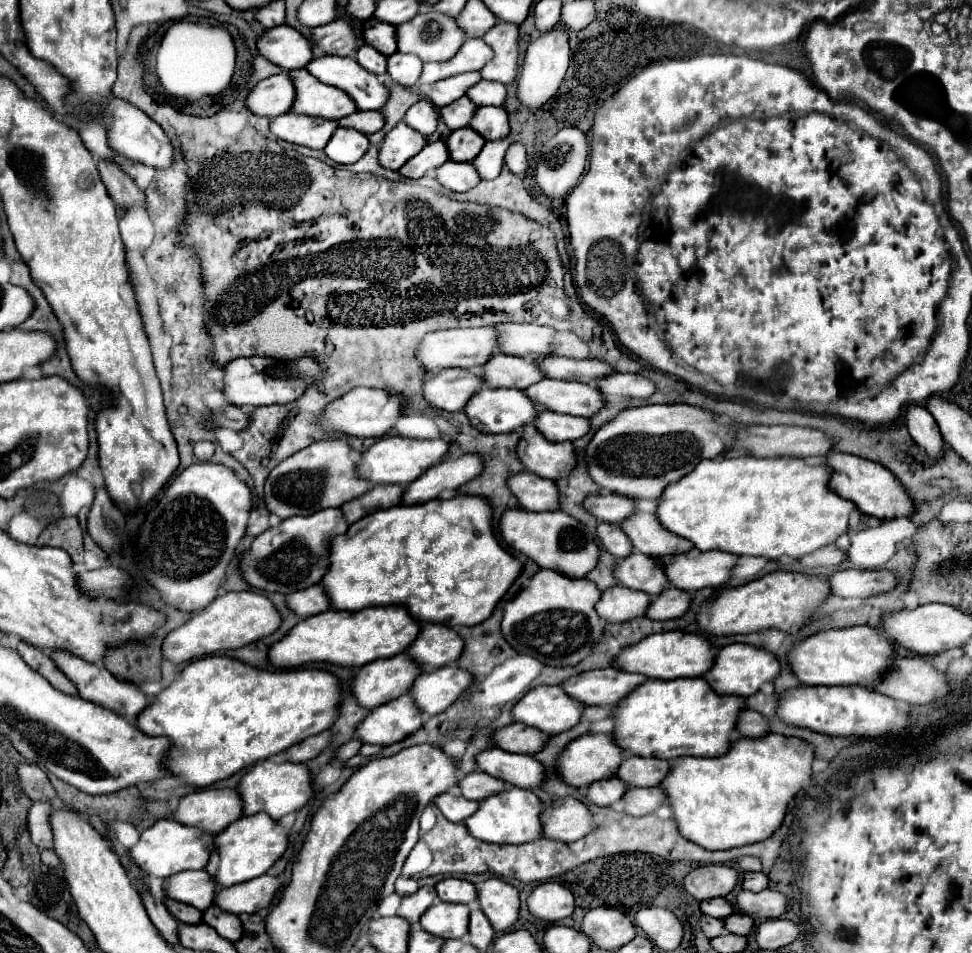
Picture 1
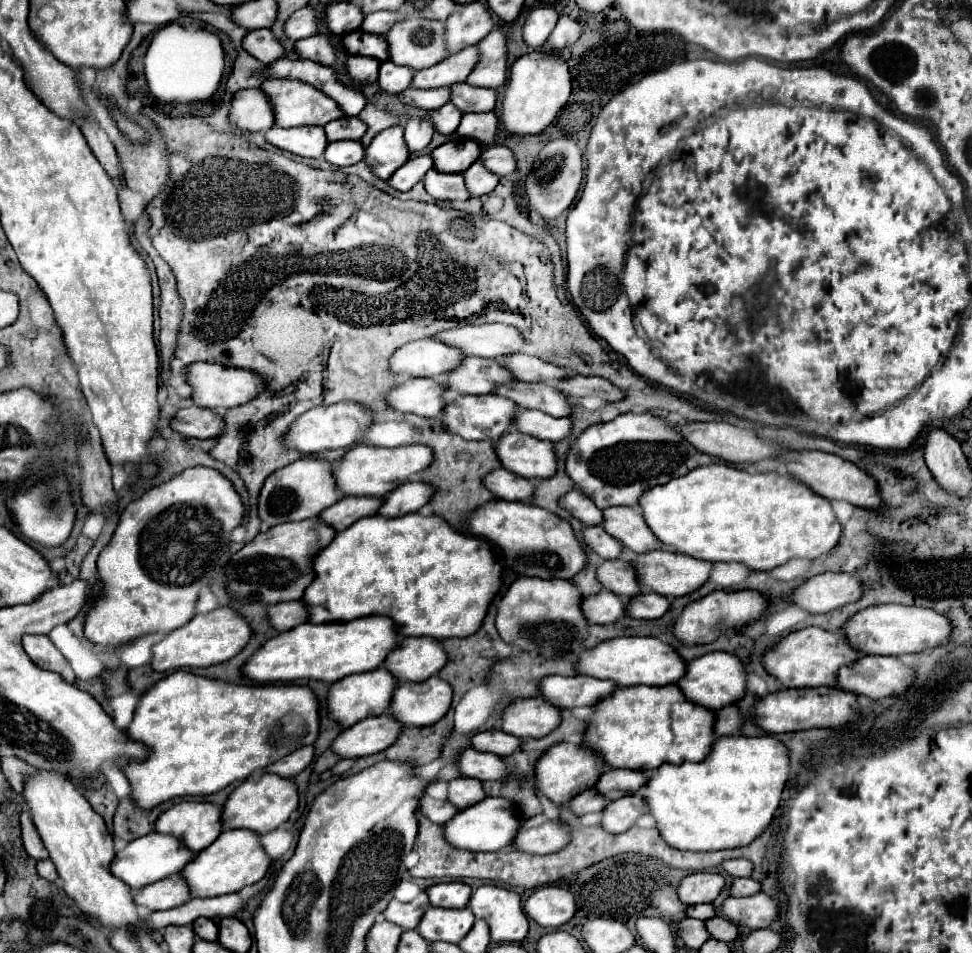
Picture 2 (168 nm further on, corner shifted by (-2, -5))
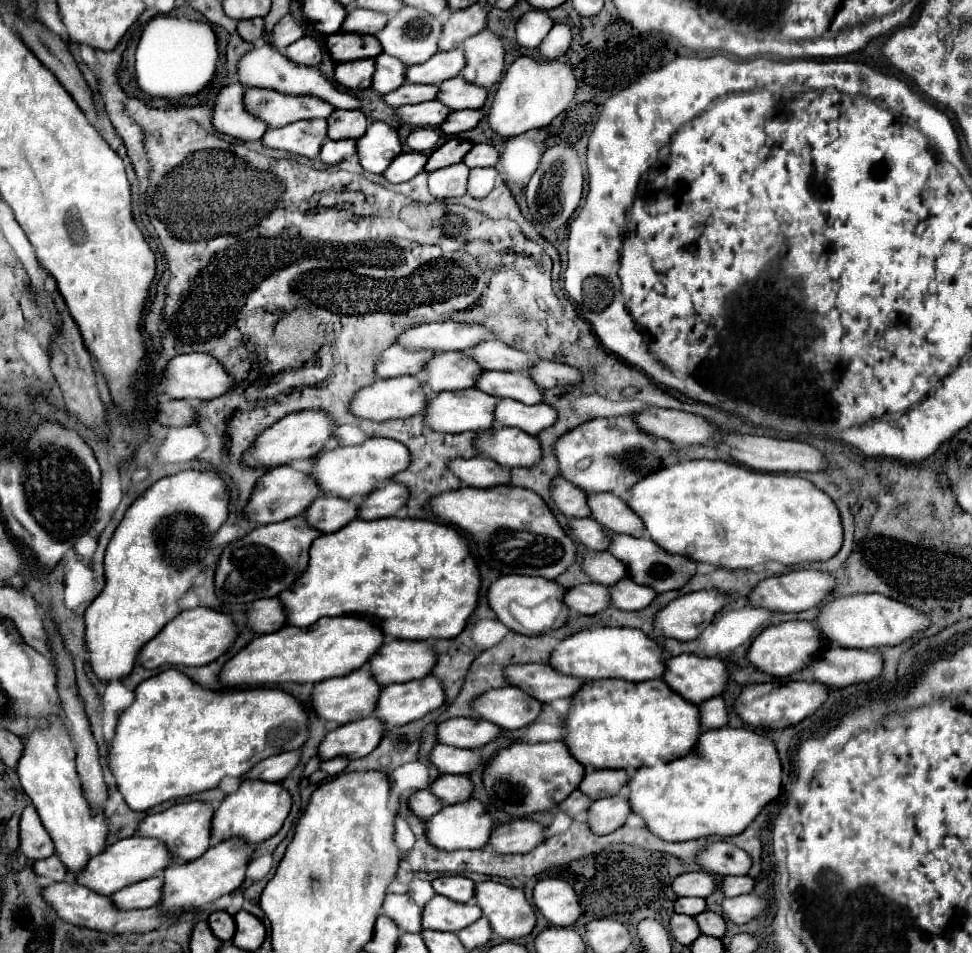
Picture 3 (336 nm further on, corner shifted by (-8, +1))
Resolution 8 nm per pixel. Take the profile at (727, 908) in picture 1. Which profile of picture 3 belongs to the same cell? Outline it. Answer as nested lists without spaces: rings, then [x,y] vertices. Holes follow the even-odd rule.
[[[678,898],[674,902],[674,912],[686,914],[686,916],[696,916],[706,910],[706,900],[704,898]]]

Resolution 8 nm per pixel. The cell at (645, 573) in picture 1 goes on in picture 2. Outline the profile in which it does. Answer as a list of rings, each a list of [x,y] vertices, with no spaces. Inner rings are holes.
[[[606,560],[598,568],[598,580],[602,586],[622,598],[634,598],[642,594],[642,584],[636,576],[636,568],[626,560]]]

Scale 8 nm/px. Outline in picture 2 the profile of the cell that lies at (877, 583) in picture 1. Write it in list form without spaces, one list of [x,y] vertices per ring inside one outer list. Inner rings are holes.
[[[824,572],[808,582],[804,582],[794,594],[792,600],[800,608],[822,614],[842,608],[850,602],[856,602],[864,592],[864,584],[854,574],[838,574],[838,572]]]

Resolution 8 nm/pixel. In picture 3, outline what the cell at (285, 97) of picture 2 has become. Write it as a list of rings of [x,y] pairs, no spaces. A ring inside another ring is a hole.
[[[246,88],[244,108],[266,122],[268,128],[280,128],[308,118],[328,118],[334,110],[330,104],[312,96],[286,96],[264,88]]]

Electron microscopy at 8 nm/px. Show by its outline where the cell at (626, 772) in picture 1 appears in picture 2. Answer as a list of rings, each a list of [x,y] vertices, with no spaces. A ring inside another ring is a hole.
[[[608,768],[596,788],[608,798],[608,800],[616,800],[618,798],[618,790],[620,792],[638,792],[640,788],[644,788],[648,782],[648,774],[642,770],[628,770],[628,768]]]

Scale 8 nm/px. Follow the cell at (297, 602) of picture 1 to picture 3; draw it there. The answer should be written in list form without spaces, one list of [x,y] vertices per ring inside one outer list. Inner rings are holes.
[[[278,598],[256,600],[248,606],[246,614],[248,614],[248,626],[254,634],[278,632],[286,624],[282,602],[278,602]]]

